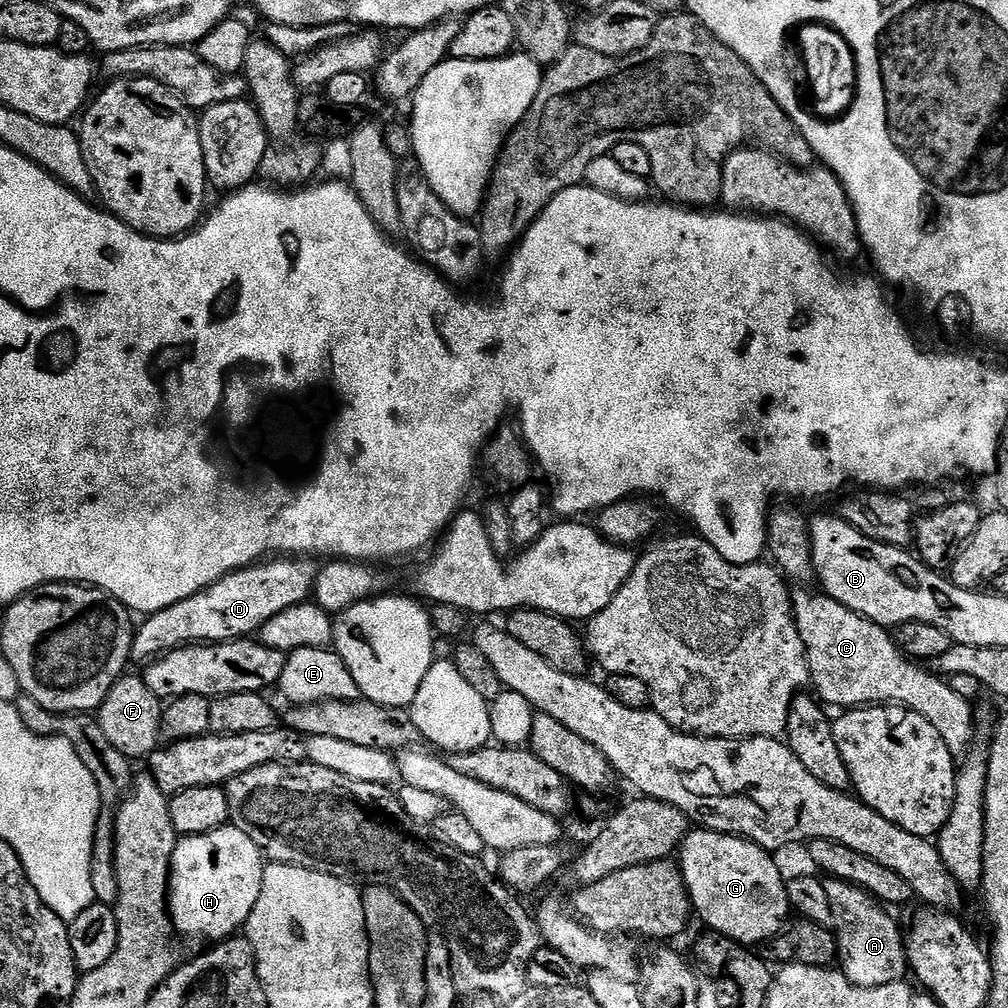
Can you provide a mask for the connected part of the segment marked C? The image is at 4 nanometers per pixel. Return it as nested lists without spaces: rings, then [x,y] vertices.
[[[796,590],[792,592],[792,613],[796,619],[798,626],[798,634],[802,634],[802,642],[806,646],[806,658],[808,659],[808,675],[810,677],[811,687],[814,689],[815,695],[819,697],[825,705],[840,708],[836,710],[851,710],[861,706],[883,706],[885,704],[898,704],[901,708],[909,708],[918,714],[922,714],[922,718],[926,718],[926,722],[930,722],[930,726],[934,726],[934,730],[938,730],[938,734],[942,734],[942,742],[946,742],[946,746],[950,750],[954,758],[960,758],[967,755],[971,749],[971,742],[974,738],[974,714],[972,712],[973,705],[971,701],[959,697],[952,689],[951,683],[947,679],[941,678],[939,675],[926,672],[925,667],[917,666],[913,661],[909,660],[907,656],[901,653],[897,646],[893,633],[876,624],[873,620],[868,620],[864,616],[859,616],[854,610],[850,610],[846,606],[842,606],[842,602],[838,602],[834,598],[821,594],[819,591],[808,592],[812,590]]]

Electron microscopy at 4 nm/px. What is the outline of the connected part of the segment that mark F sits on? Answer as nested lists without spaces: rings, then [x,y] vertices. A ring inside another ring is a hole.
[[[125,674],[117,680],[116,685],[106,694],[98,709],[98,719],[102,734],[114,750],[129,758],[147,758],[156,751],[161,743],[160,714],[162,700],[157,693],[150,690],[150,686],[139,675]]]

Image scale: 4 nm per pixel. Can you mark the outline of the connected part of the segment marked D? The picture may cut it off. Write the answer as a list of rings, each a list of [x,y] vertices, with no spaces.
[[[268,558],[226,574],[198,594],[174,602],[174,606],[166,606],[166,610],[151,613],[145,619],[148,621],[135,629],[132,660],[152,662],[161,654],[175,652],[193,642],[222,644],[255,637],[274,614],[282,614],[282,610],[290,610],[290,606],[309,603],[317,571],[317,561],[312,558]]]

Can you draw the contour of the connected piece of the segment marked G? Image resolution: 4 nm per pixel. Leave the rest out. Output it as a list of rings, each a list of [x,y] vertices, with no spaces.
[[[689,831],[680,843],[678,863],[698,920],[700,916],[711,931],[745,946],[763,945],[777,936],[789,919],[790,905],[786,876],[780,873],[772,856],[769,849],[760,848],[742,836]]]

